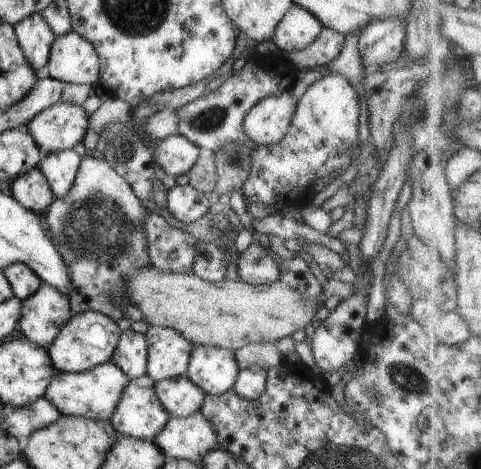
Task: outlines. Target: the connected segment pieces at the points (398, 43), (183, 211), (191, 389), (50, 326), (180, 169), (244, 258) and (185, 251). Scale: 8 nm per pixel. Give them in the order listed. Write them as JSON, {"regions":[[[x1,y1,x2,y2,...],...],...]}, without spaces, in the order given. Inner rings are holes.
{"regions":[[[382,17,367,24,359,33,358,52,364,67,393,64,405,50,406,23,398,17]],[[176,185,167,192,166,200,167,208,174,218,184,222,184,224,192,224,199,218,202,218,211,202,209,195,198,192,192,185]],[[186,374,155,382,160,402,171,417,187,417,201,410,205,392]],[[41,283,22,303,18,329,33,343,47,349,73,315,69,298,56,287]],[[170,135,161,141,156,141,152,147,149,144,153,160,158,163,167,174,180,176,187,174,200,156,200,147,192,144,185,136]],[[253,238,251,246,239,254,237,260,239,280,251,285,263,285,278,281,281,275,272,254,266,254,261,244]],[[149,210,142,222,145,223,152,266,160,272,192,274,197,240,191,234,170,226,155,211]]]}

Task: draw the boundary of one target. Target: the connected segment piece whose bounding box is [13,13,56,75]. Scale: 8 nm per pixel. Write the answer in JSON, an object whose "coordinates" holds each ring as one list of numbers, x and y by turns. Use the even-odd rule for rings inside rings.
{"coordinates":[[34,13,14,23,13,27,28,62,37,74,42,75,56,37,50,25,40,13]]}

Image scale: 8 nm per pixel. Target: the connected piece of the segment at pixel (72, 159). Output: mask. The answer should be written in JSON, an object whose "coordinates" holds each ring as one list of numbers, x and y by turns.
{"coordinates":[[74,149,44,154,38,168,48,179,56,199,64,197,72,186,82,159]]}

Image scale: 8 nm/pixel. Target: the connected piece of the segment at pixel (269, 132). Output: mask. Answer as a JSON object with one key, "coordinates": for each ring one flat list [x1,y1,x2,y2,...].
{"coordinates":[[292,90,260,99,244,117,246,140,260,146,276,144,289,131,296,107]]}

